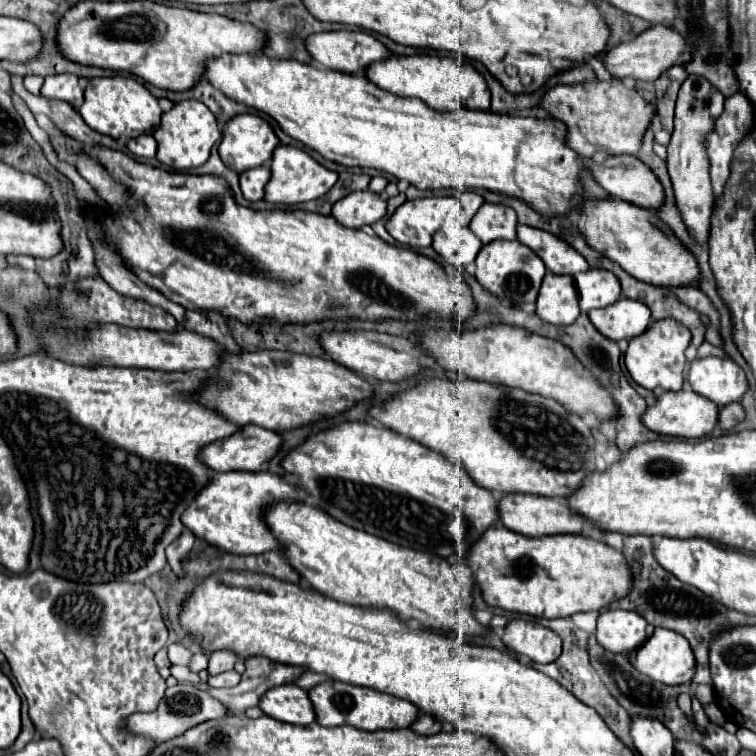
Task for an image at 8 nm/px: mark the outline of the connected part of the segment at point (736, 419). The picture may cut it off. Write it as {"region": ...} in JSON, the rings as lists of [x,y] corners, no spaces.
{"region":[[[728,404],[724,408],[720,408],[720,418],[718,418],[718,426],[724,430],[732,430],[736,424],[740,424],[746,416],[746,410],[742,404]]]}

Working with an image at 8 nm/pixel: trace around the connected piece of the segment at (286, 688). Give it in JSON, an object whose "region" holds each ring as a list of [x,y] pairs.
{"region":[[[284,684],[268,690],[260,700],[260,708],[264,710],[264,714],[280,722],[308,726],[316,722],[316,712],[308,698],[308,692],[300,686]]]}

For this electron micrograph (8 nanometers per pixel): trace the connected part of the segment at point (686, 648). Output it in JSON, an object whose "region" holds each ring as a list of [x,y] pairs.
{"region":[[[656,628],[654,634],[638,650],[632,650],[630,664],[638,672],[646,674],[648,678],[662,682],[662,684],[672,684],[672,686],[690,684],[692,676],[694,676],[694,668],[696,668],[696,660],[694,660],[694,654],[692,654],[688,640],[682,634],[666,630],[666,628]]]}

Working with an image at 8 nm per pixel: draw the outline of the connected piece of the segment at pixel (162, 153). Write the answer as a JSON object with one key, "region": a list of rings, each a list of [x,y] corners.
{"region":[[[186,100],[186,102],[174,104],[170,112],[162,114],[162,122],[152,136],[156,138],[156,144],[158,144],[156,158],[162,164],[170,166],[172,170],[188,170],[188,168],[202,166],[208,160],[212,146],[220,140],[214,114],[208,110],[208,106],[204,106],[198,100]]]}

